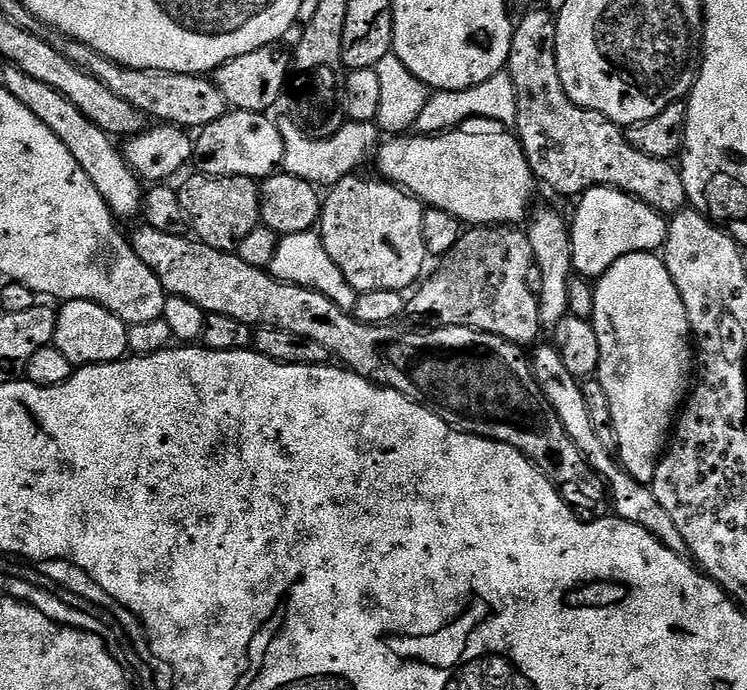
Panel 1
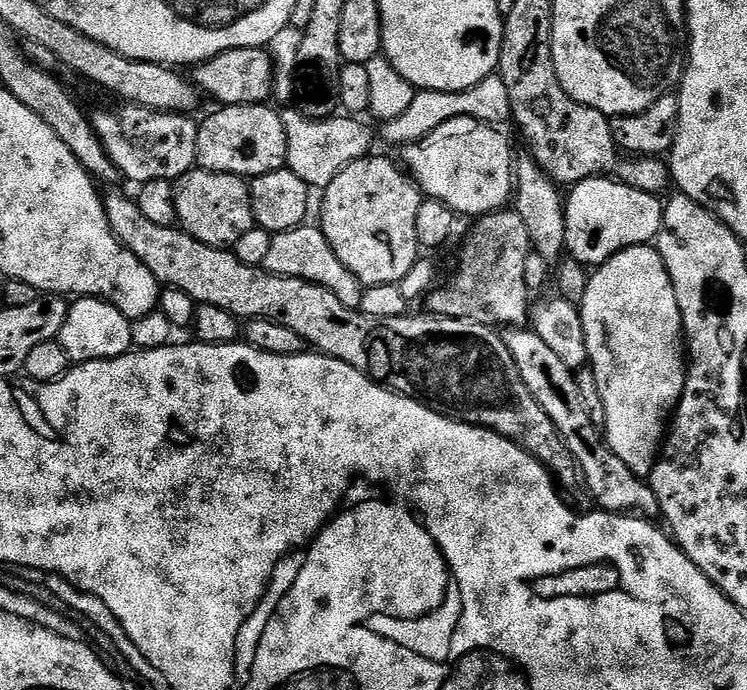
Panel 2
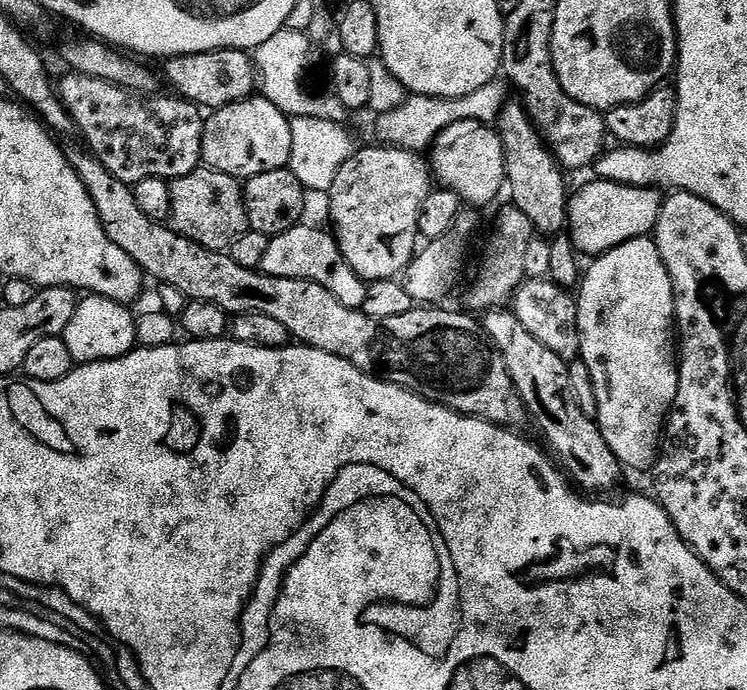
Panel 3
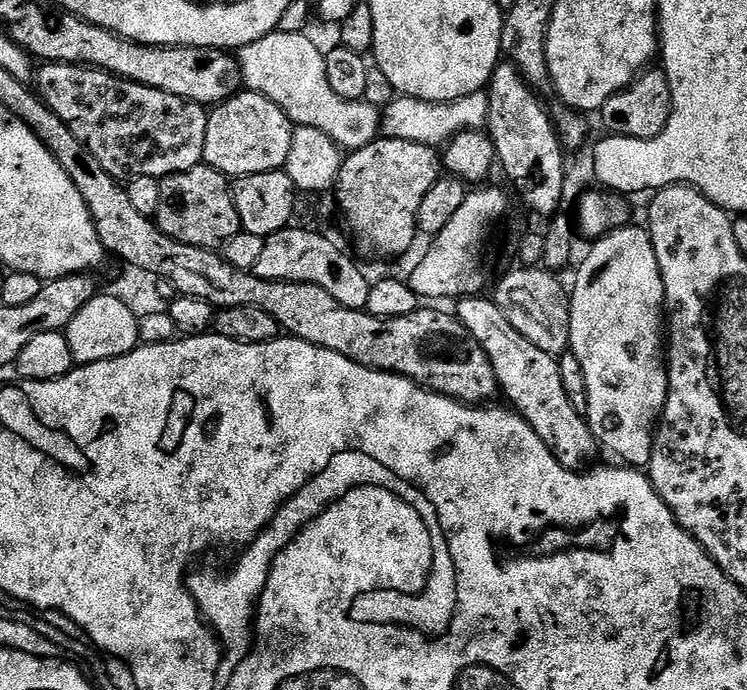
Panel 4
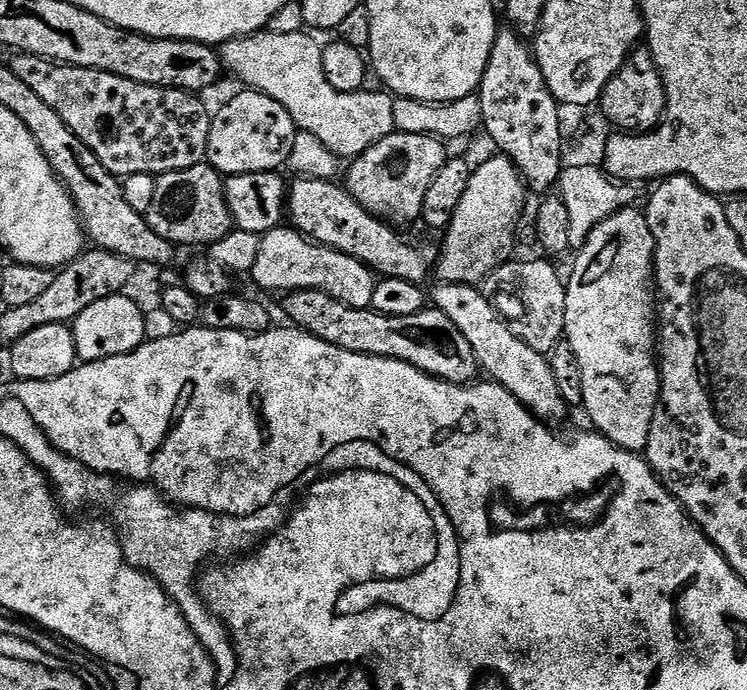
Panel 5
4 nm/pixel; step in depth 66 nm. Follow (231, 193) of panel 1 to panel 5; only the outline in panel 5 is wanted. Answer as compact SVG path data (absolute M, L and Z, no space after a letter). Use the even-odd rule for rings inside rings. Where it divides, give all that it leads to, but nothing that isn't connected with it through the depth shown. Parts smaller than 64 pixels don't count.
M201 162L186 170L174 170L156 177L154 199L146 219L150 230L169 240L173 246L180 244L216 244L226 234L234 231L230 206L224 193L225 177L211 164Z

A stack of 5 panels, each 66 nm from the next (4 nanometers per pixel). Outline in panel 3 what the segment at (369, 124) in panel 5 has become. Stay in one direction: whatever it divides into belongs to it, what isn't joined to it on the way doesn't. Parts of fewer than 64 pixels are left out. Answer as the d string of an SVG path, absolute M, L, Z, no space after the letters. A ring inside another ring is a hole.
M285 27L284 31L274 34L274 38L262 42L254 50L254 63L258 73L258 84L262 89L265 100L274 102L284 112L284 115L293 118L328 119L330 122L344 124L349 109L342 106L342 102L334 94L315 96L304 89L304 75L308 72L308 63L312 60L312 44L308 41L308 32L295 32Z

